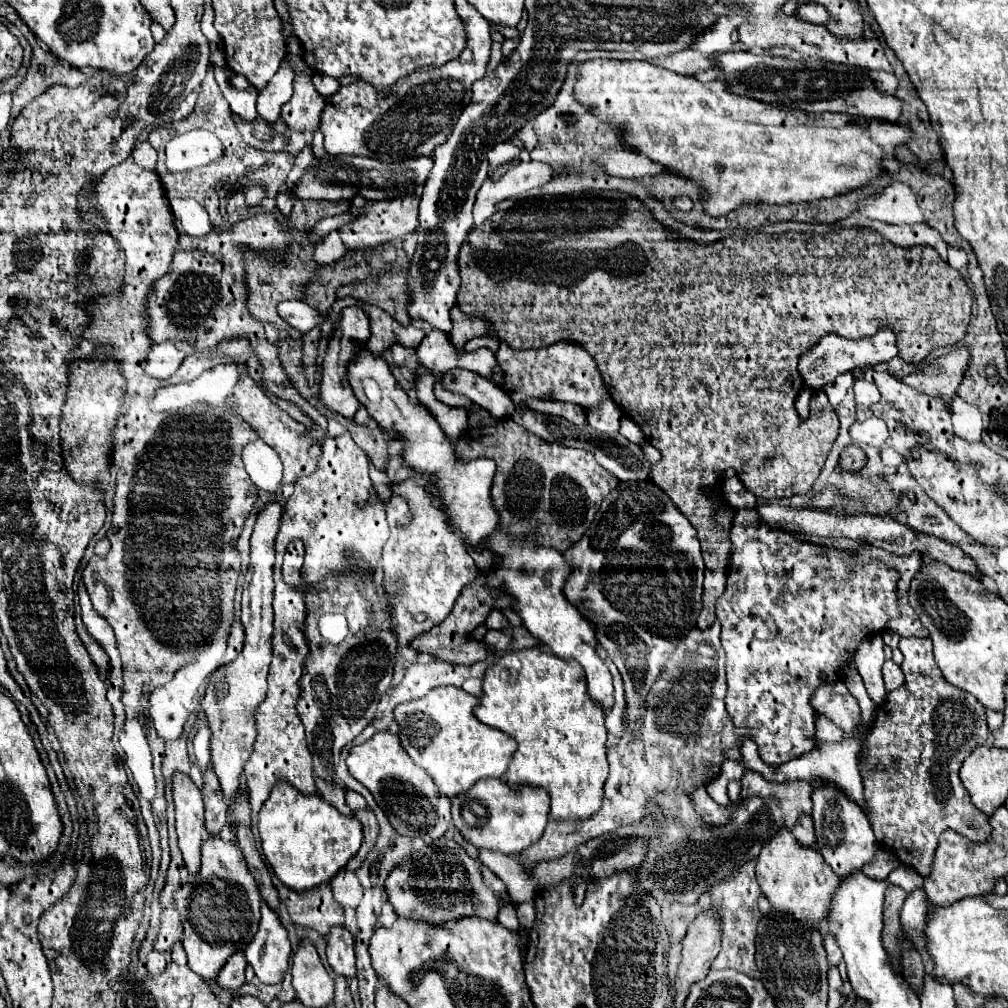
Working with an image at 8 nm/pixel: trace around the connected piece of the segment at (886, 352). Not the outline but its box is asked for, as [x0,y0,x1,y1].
[798,327,898,389]

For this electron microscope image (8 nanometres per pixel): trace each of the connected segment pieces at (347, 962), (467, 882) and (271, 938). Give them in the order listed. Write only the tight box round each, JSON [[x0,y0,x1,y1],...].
[[326,927,356,977],[384,837,508,923],[244,903,292,985]]

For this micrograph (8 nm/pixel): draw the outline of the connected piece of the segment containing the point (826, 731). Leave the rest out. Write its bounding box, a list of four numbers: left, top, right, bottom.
[816,715,842,741]

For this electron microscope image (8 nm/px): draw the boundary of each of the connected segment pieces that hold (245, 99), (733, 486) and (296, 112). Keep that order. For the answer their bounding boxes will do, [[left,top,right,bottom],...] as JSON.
[[212,65,258,119],[722,477,758,509],[280,54,324,131]]

